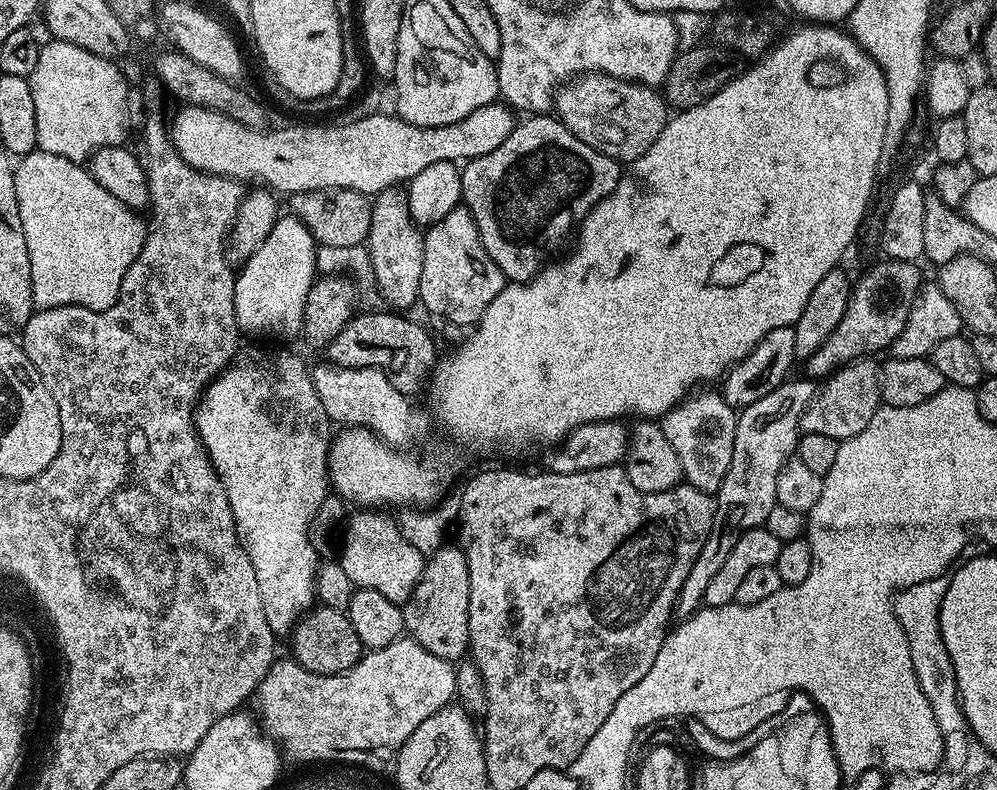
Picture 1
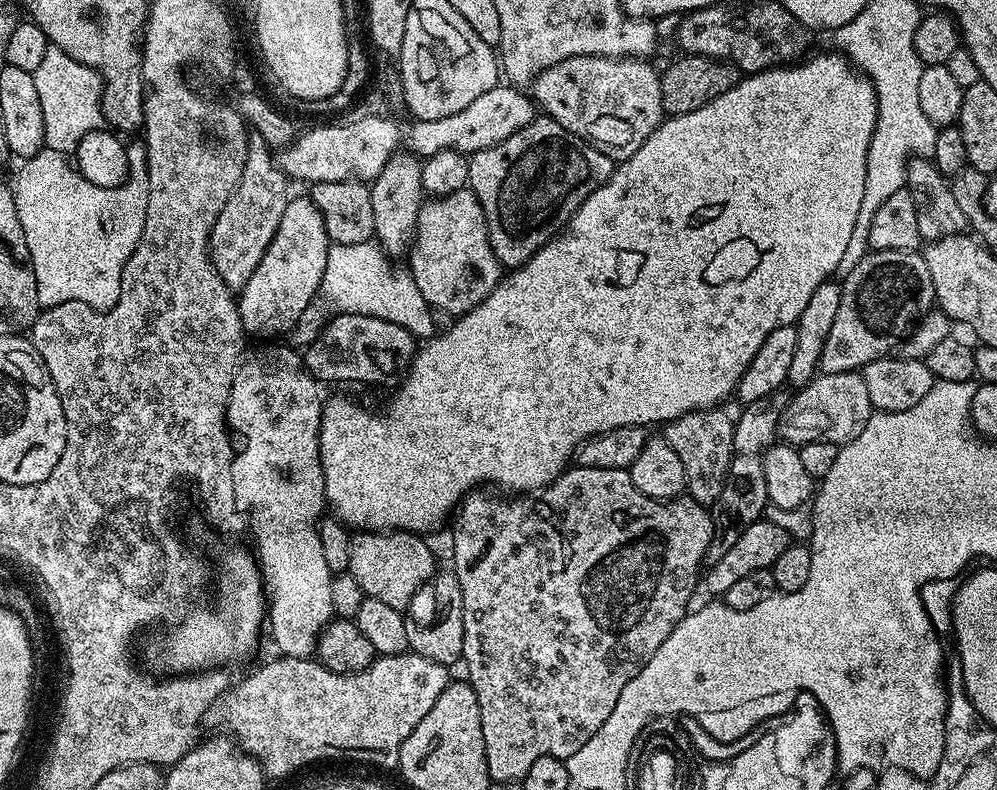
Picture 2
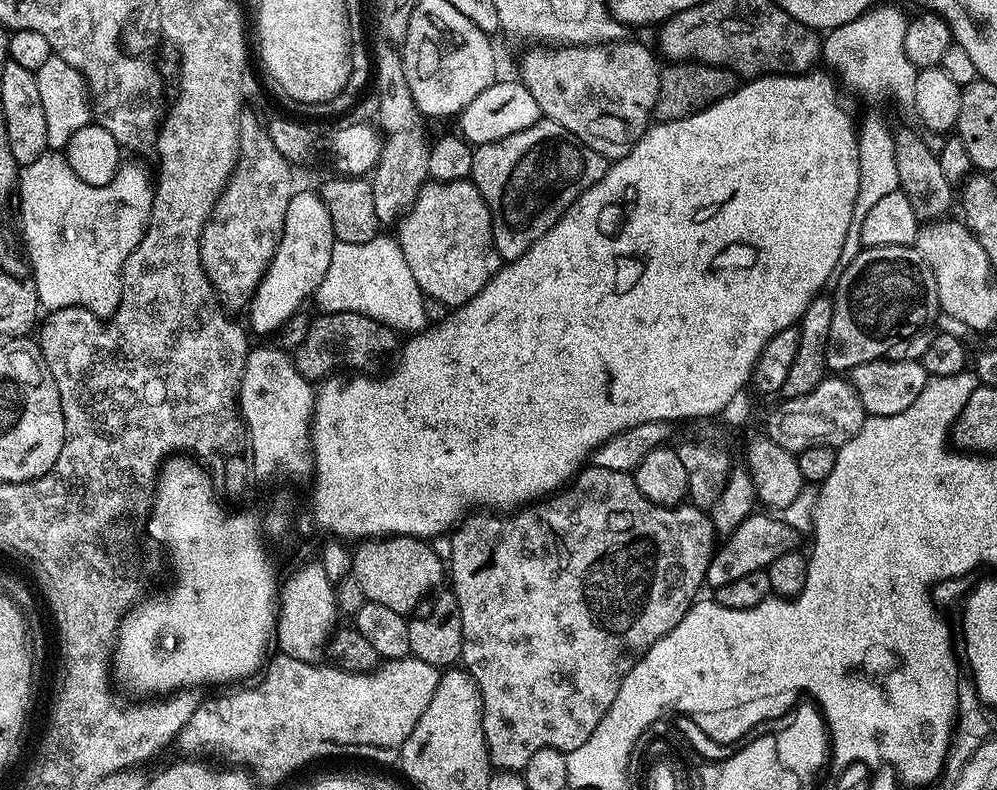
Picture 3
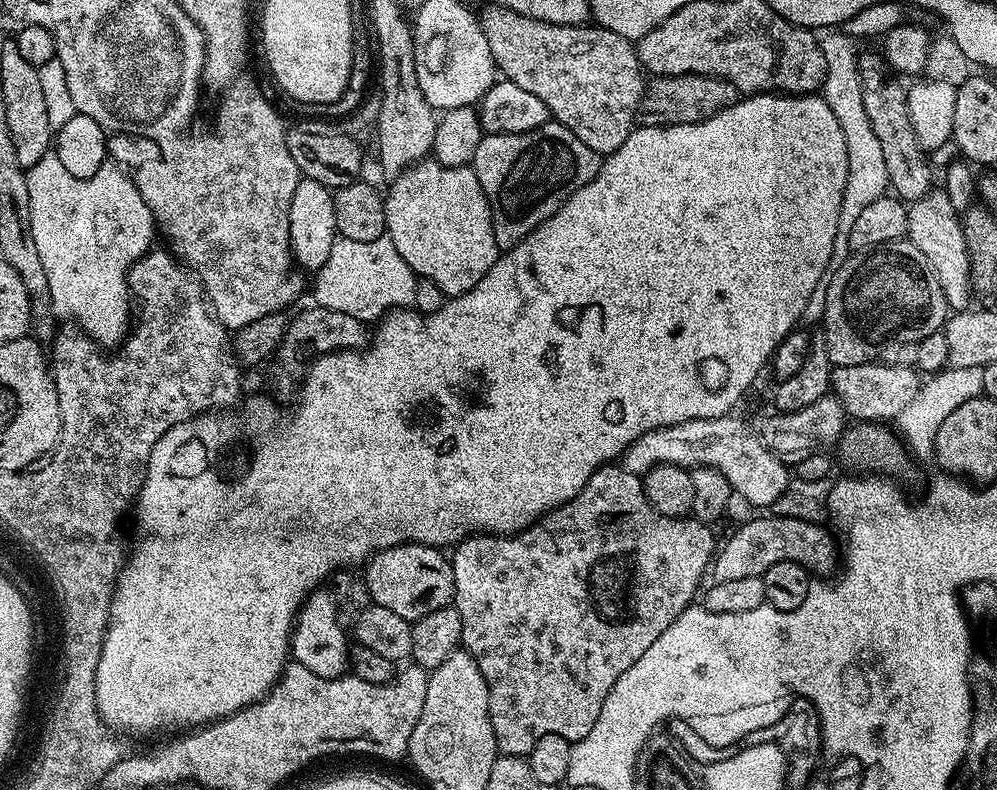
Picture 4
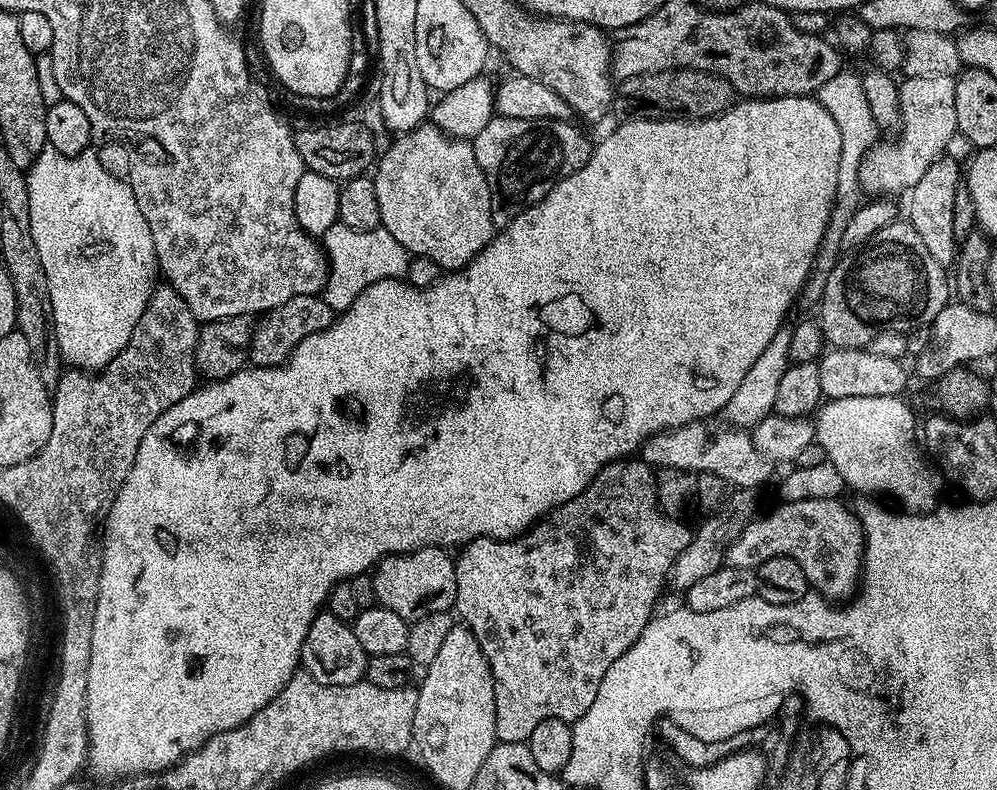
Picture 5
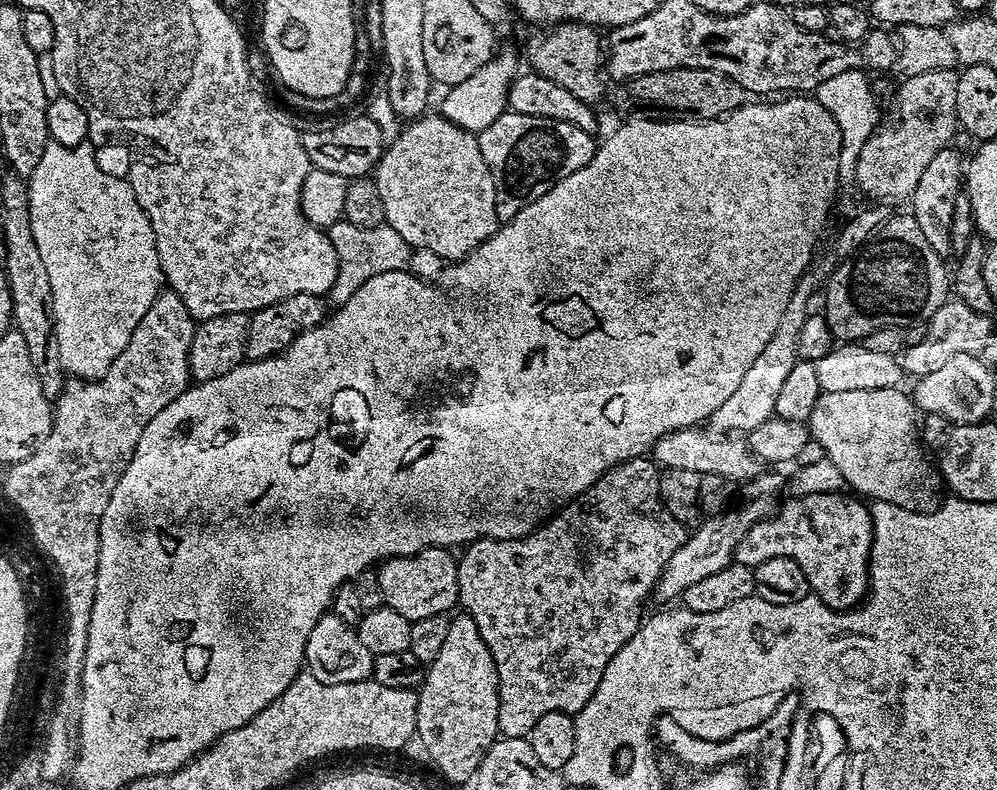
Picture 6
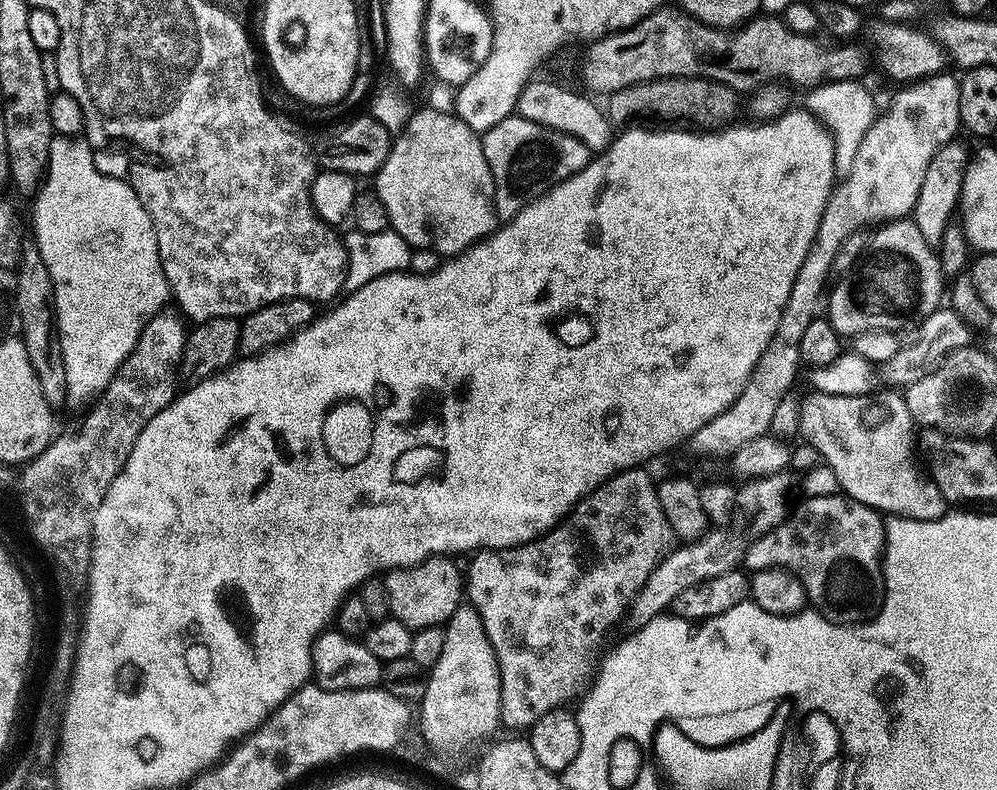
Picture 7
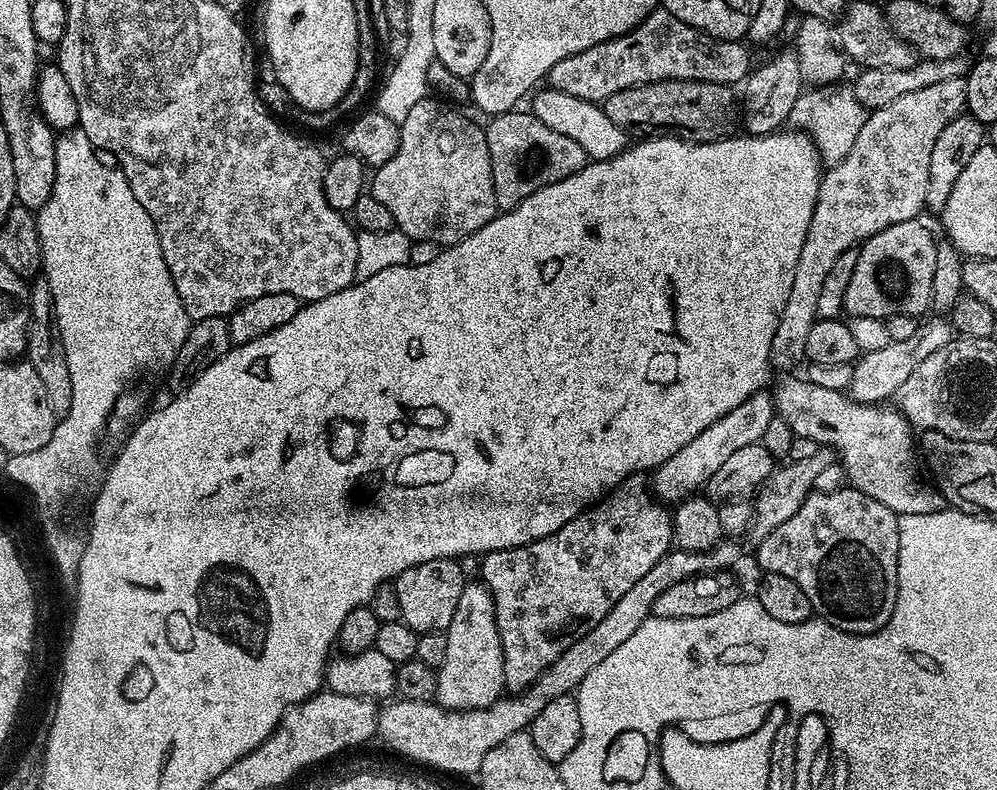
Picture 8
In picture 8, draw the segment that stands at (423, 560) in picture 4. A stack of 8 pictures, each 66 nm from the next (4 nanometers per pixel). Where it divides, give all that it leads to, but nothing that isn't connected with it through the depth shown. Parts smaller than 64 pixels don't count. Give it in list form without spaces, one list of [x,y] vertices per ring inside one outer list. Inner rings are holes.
[[[456,558],[422,562],[396,577],[394,587],[398,594],[400,619],[406,627],[414,629],[417,634],[447,632],[466,583],[460,564],[461,561]]]

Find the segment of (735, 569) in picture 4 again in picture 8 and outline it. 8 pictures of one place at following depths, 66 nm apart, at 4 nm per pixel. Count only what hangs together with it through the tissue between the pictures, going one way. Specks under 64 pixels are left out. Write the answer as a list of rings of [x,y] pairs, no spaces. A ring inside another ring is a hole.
[[[843,486],[833,492],[818,492],[813,490],[804,499],[802,506],[798,506],[798,514],[793,514],[787,522],[782,522],[782,526],[778,526],[761,539],[764,541],[756,548],[756,560],[761,564],[761,569],[764,572],[773,572],[774,574],[782,574],[786,578],[794,578],[794,582],[798,582],[798,586],[802,586],[806,598],[810,598],[812,611],[819,619],[825,620],[827,624],[843,632],[853,632],[859,636],[865,636],[871,632],[878,631],[882,626],[886,626],[886,622],[890,622],[890,618],[894,614],[894,602],[898,594],[899,521],[900,517],[896,513],[892,512],[886,506],[882,506],[882,502],[877,502],[874,498],[870,498],[870,494],[862,494],[857,488]]]

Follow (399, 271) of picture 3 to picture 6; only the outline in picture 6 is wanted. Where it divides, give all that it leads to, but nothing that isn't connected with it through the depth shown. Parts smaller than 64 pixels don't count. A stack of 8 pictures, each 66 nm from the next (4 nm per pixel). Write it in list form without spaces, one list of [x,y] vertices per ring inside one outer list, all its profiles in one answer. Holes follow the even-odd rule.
[[[342,218],[327,229],[327,234],[339,258],[338,276],[328,296],[338,306],[347,302],[358,287],[370,278],[382,273],[403,271],[412,251],[411,245],[386,222],[374,228],[360,228]]]

